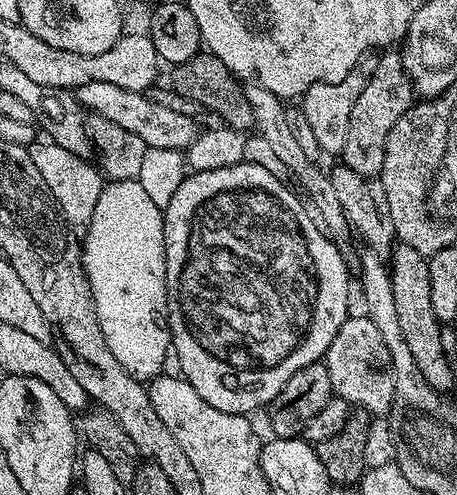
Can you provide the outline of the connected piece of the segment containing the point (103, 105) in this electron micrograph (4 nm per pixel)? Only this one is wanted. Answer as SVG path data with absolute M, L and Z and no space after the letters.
M88 82L88 86L77 88L76 97L87 113L95 112L95 117L124 127L129 133L144 138L147 148L185 150L200 133L199 121L195 117L160 106L153 95L146 92L120 90L120 86L111 86L109 82Z

